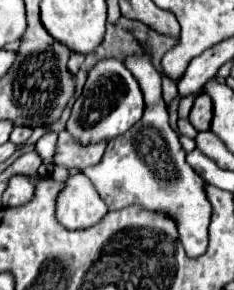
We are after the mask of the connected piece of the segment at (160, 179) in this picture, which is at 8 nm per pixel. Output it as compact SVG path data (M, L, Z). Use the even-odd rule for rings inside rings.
M150 54L126 58L126 68L138 80L144 94L144 116L126 134L114 138L96 166L84 170L94 184L108 210L120 210L130 204L138 204L146 210L156 210L172 216L178 228L178 236L186 250L186 256L198 258L208 246L208 224L212 216L210 200L206 200L206 182L186 162L186 152L178 140L178 134L168 124L166 102L162 100L162 76L152 66Z

